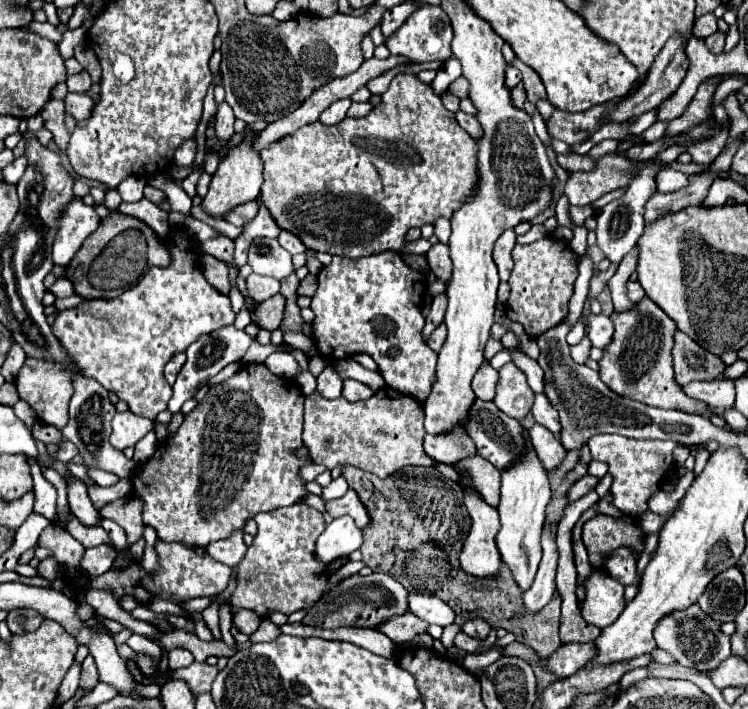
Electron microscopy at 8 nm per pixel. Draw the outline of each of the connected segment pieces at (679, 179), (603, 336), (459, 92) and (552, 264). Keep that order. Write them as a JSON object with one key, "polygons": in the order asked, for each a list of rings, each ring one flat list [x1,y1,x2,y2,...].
{"polygons":[[[665,168,657,174,657,192,667,194,667,192,677,192,687,188,689,178,683,172,677,172,673,168]],[[589,314,587,332,589,332,589,338,591,338,595,348,605,348,613,338,613,322,605,314,599,314,599,316]],[[461,76,461,78,457,78,457,80,451,84,449,92,451,92,453,96,457,96,457,98,467,98,467,96,469,96,469,82,465,82,465,78]],[[545,236,527,246,517,244,511,252,515,262,509,286,511,296,505,304,505,314,509,320,519,322,531,338,539,338,545,330,559,326,569,312,569,298,573,296,573,282,577,278,577,260,569,244,559,248,559,240]]]}

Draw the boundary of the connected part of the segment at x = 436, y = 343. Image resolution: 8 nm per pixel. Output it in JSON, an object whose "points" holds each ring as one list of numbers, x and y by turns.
{"points":[[441,324,441,326,437,326,437,330,431,334,431,338,427,338,427,344,429,344,435,352,439,352,441,346,443,346,443,342,445,342,445,338,447,338,447,328,445,328,445,324]]}

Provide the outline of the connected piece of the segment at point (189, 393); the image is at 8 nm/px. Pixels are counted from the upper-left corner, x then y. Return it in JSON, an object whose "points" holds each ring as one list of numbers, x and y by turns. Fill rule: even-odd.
{"points":[[225,326,221,330,215,330,213,334,207,334,207,336,201,336,197,342,193,342,189,348,187,348,187,362,183,364,175,384,173,384,173,396,169,400,169,410,175,414,181,410,181,406,193,398,197,394,197,390,207,382,207,378,215,376,221,368,225,368,227,364,231,362,239,362,243,358,243,354,247,352,247,348,251,346,253,338,247,336,243,330,237,330,235,326]]}

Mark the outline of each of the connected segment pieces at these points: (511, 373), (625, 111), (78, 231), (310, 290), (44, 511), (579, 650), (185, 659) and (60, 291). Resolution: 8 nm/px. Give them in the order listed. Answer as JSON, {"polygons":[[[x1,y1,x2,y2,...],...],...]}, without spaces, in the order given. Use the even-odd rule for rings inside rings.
{"polygons":[[[505,364,499,370,499,384,497,384,497,396,495,406,505,412,511,418,523,420,533,406,533,390,529,388,525,374,513,364]],[[675,34,675,38,669,38,669,42,661,48,661,54,657,54,653,66,649,68,645,86,641,86,633,96,629,96,623,102,619,102,617,110,609,110,609,116,611,116,609,122,627,122,633,116,641,116,641,114,657,108,661,102,665,102,677,90,677,86,683,82,683,78,687,74,687,68,689,68,689,58,683,52,685,44,687,44,687,40,677,38,677,34]],[[81,198,71,200,59,220,59,234,53,244,53,262,69,264,89,234,101,224,93,206,85,206]],[[309,274,301,281,301,284,299,285,299,288,297,290,297,295,312,297,313,294,315,294,315,292,317,291,317,288,317,277]],[[35,462,35,468,33,468,31,472,33,472,33,480,35,480,35,488,33,488,33,494,35,494,33,512,45,516,49,522,55,522,55,520,57,520,57,514,55,514,57,492,55,492,55,488,53,488,53,484,49,484,49,482,43,478,43,474,39,472,37,462]],[[593,642,587,644,563,644,551,660,547,660,545,668,557,672,559,678,567,678,573,676,575,672,579,672,585,666,585,660,593,658]],[[173,648,169,654,169,668,171,670,177,670,177,668,185,668,193,662,193,654,185,648]],[[59,278,51,288,47,288,49,292,53,292,57,298,65,298,65,296,73,296,75,292,73,292,73,286,71,286,71,282,67,280,67,278]]]}

